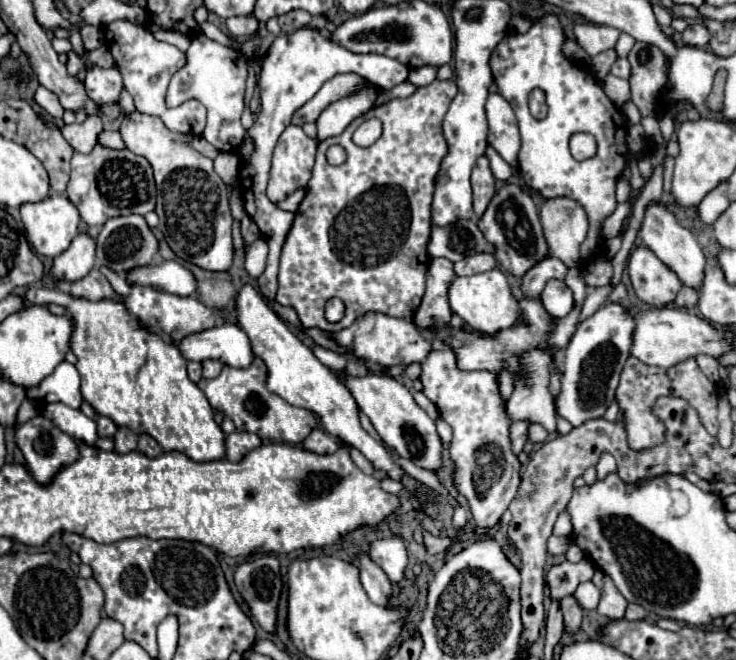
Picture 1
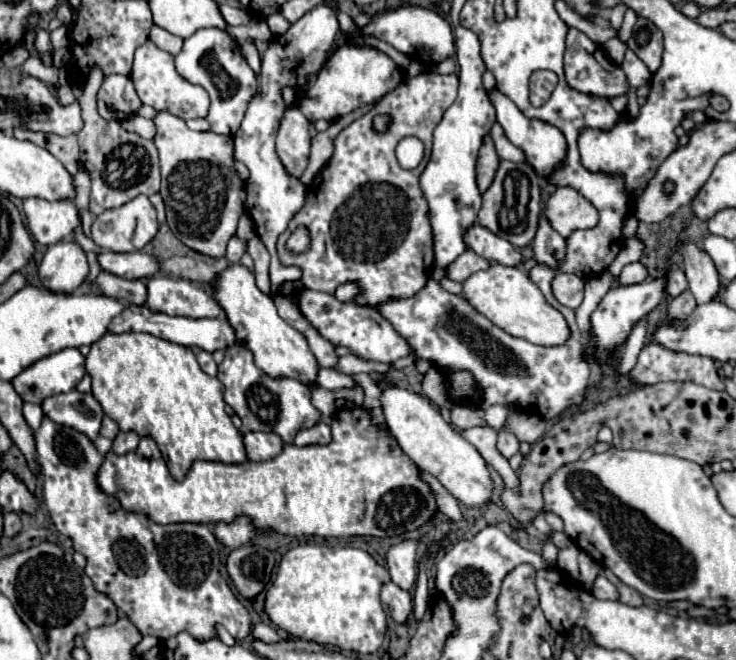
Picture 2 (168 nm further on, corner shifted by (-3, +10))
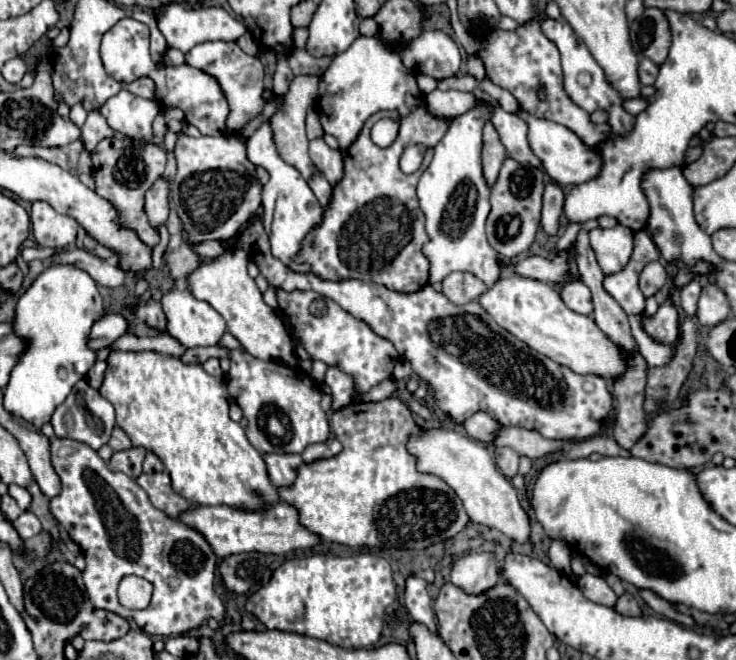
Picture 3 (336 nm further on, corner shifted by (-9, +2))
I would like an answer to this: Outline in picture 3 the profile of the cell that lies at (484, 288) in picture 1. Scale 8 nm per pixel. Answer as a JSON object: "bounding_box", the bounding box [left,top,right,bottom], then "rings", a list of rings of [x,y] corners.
{"bounding_box":[479,275,623,381],"rings":[[[521,275],[501,277],[491,289],[479,297],[481,307],[495,319],[497,325],[525,341],[531,349],[569,367],[579,375],[599,375],[615,381],[623,373],[623,353],[591,317],[571,311],[553,285],[527,279]]]}

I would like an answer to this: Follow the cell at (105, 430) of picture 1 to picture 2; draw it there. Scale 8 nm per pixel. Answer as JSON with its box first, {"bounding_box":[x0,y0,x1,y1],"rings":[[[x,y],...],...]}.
{"bounding_box":[101,417,119,439],"rings":[[[103,417],[103,425],[101,425],[101,435],[103,437],[109,437],[109,439],[115,439],[115,435],[119,433],[119,427],[117,423],[111,419],[111,417]]]}

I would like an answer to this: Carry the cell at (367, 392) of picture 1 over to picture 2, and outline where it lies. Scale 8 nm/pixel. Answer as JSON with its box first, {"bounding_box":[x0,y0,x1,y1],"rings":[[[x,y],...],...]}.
{"bounding_box":[381,385,491,507],"rings":[[[389,385],[381,391],[381,407],[391,435],[419,469],[429,471],[433,477],[437,477],[443,487],[463,505],[483,507],[489,503],[491,479],[483,457],[469,441],[461,439],[449,427],[449,423],[439,415],[437,407],[427,397],[397,385]]]}

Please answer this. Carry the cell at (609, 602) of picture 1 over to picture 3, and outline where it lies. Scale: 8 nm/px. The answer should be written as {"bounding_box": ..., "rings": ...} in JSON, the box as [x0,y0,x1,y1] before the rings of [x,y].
{"bounding_box":[577,575,617,607],"rings":[[[583,575],[579,581],[577,581],[581,593],[595,601],[595,603],[601,603],[601,605],[607,605],[607,607],[613,607],[615,601],[617,601],[617,595],[613,593],[613,589],[607,585],[607,581],[601,577],[601,575]]]}

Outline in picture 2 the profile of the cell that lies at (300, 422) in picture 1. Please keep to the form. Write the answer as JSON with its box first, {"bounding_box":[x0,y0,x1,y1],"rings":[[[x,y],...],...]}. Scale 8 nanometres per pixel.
{"bounding_box":[217,345,321,443],"rings":[[[233,345],[225,351],[225,359],[219,365],[217,379],[223,383],[225,403],[239,415],[243,421],[241,433],[247,431],[273,431],[281,435],[285,443],[293,443],[297,431],[313,427],[321,413],[311,405],[311,389],[293,379],[271,379],[253,361],[253,353],[245,345]]]}

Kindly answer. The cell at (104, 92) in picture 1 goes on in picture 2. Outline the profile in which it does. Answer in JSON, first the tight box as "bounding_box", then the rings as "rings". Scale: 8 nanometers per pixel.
{"bounding_box":[97,75,141,121],"rings":[[[105,75],[97,93],[97,109],[103,119],[123,121],[135,115],[139,107],[141,101],[127,75]]]}

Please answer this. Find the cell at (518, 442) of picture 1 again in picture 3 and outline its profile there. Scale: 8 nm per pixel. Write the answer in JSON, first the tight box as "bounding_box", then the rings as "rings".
{"bounding_box":[495,447,519,479],"rings":[[[499,447],[495,449],[495,463],[499,467],[499,471],[511,479],[513,475],[517,475],[517,465],[519,465],[519,455],[509,449],[509,447]]]}

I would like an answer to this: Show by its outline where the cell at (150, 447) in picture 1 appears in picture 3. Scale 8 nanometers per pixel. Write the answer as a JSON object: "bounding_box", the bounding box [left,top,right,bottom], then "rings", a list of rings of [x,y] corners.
{"bounding_box":[143,453,165,473],"rings":[[[147,453],[147,457],[145,457],[145,463],[143,463],[143,471],[145,473],[153,473],[153,471],[163,471],[165,467],[163,467],[163,463],[161,463],[161,459],[155,455],[155,453]]]}

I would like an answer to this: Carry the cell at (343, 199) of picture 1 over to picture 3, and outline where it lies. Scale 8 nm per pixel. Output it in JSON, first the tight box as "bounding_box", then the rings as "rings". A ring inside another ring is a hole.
{"bounding_box":[297,107,449,293],"rings":[[[419,107],[413,115],[407,117],[399,117],[397,111],[379,111],[371,115],[359,137],[347,149],[345,175],[333,189],[333,199],[325,211],[323,223],[313,229],[303,241],[297,261],[309,263],[313,273],[327,281],[381,281],[381,285],[399,293],[413,293],[425,287],[429,281],[429,261],[423,255],[421,247],[427,241],[427,233],[415,187],[419,181],[417,175],[429,165],[433,157],[433,147],[445,135],[447,127],[449,121],[441,121],[429,115],[427,107]],[[385,117],[399,121],[399,135],[387,149],[379,149],[371,141],[369,131],[373,123]],[[419,143],[429,147],[419,173],[401,173],[399,159],[405,147]]]}

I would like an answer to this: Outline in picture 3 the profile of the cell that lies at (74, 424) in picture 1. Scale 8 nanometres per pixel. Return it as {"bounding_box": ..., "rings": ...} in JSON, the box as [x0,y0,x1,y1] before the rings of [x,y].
{"bounding_box":[51,379,115,449],"rings":[[[83,379],[83,381],[75,383],[75,389],[71,389],[69,397],[55,409],[51,425],[53,425],[57,437],[75,439],[75,441],[89,445],[91,449],[99,449],[101,445],[105,445],[109,441],[111,431],[115,427],[115,409],[105,397],[101,397],[101,393],[97,389],[93,389],[87,383],[87,379]]]}

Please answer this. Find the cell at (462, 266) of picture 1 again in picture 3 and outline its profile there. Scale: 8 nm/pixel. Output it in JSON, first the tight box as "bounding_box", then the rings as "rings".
{"bounding_box":[443,273,485,305],"rings":[[[451,273],[443,279],[443,295],[455,303],[465,305],[485,293],[485,285],[471,273]]]}

